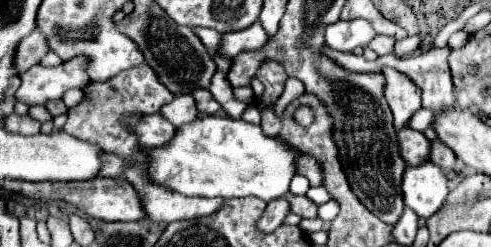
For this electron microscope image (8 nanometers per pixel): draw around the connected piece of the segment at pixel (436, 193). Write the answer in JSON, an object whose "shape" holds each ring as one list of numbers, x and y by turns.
{"shape":[[423,164,419,168,407,168,405,176,403,176,403,198,405,198,405,206,409,206,411,210,415,210,419,214,419,218,431,218,445,202,449,194,449,178,447,174,437,166,437,164]]}

